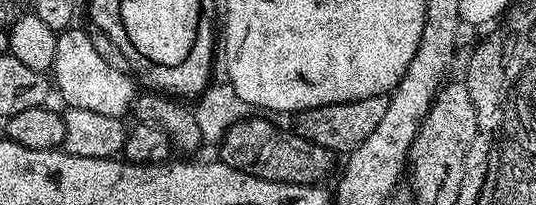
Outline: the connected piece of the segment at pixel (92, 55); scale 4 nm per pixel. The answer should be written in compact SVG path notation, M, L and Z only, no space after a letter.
M72 26L58 33L57 54L53 58L50 75L53 77L57 92L63 95L64 105L81 110L93 110L97 114L126 117L125 114L127 112L128 115L137 95L137 89L135 89L137 84L123 68L122 70L114 68L95 49L94 42L78 26Z

